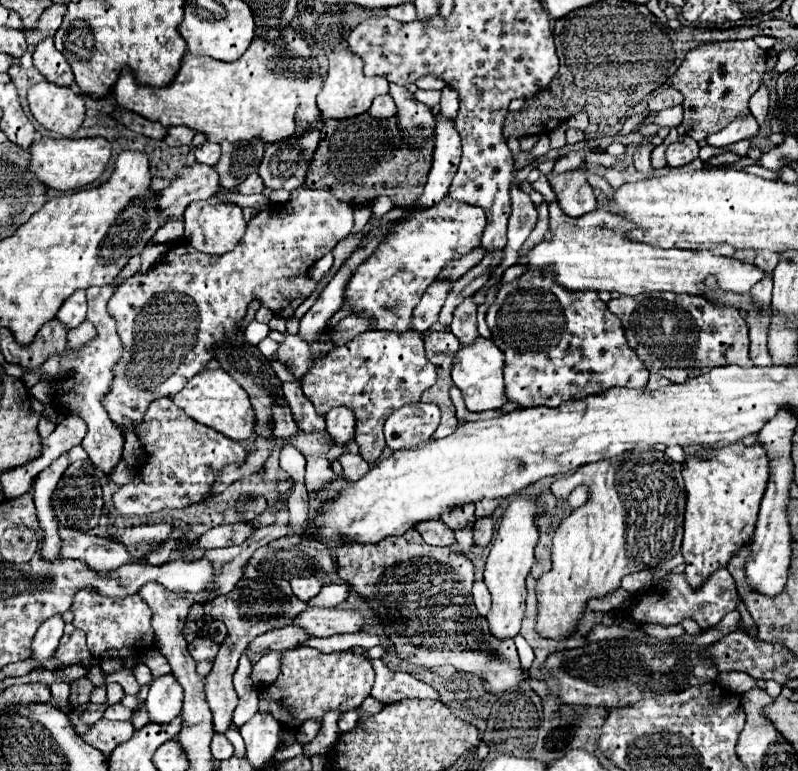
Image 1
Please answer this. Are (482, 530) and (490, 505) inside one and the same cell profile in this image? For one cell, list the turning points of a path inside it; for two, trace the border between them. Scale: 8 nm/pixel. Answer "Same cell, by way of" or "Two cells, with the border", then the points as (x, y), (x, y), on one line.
Two cells, with the border (472, 525), (475, 523), (475, 520), (477, 518), (490, 516), (500, 506), (501, 500)

